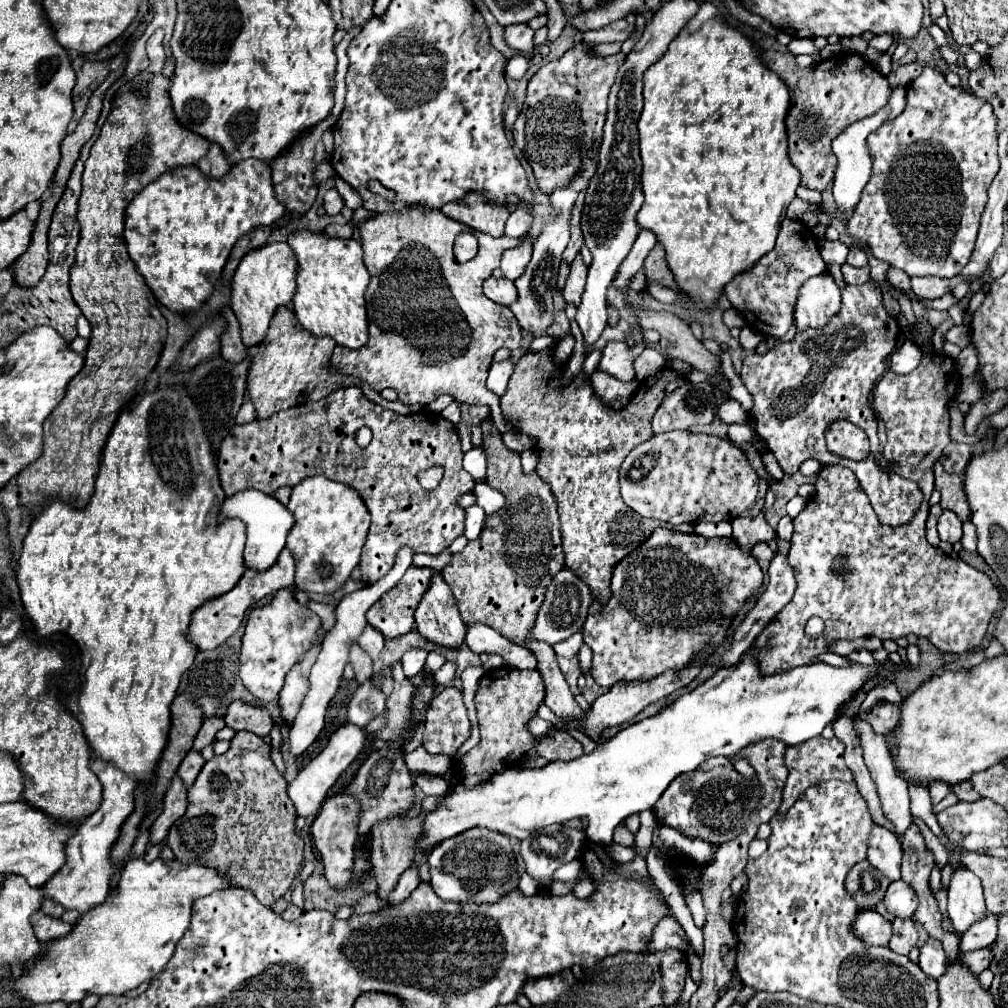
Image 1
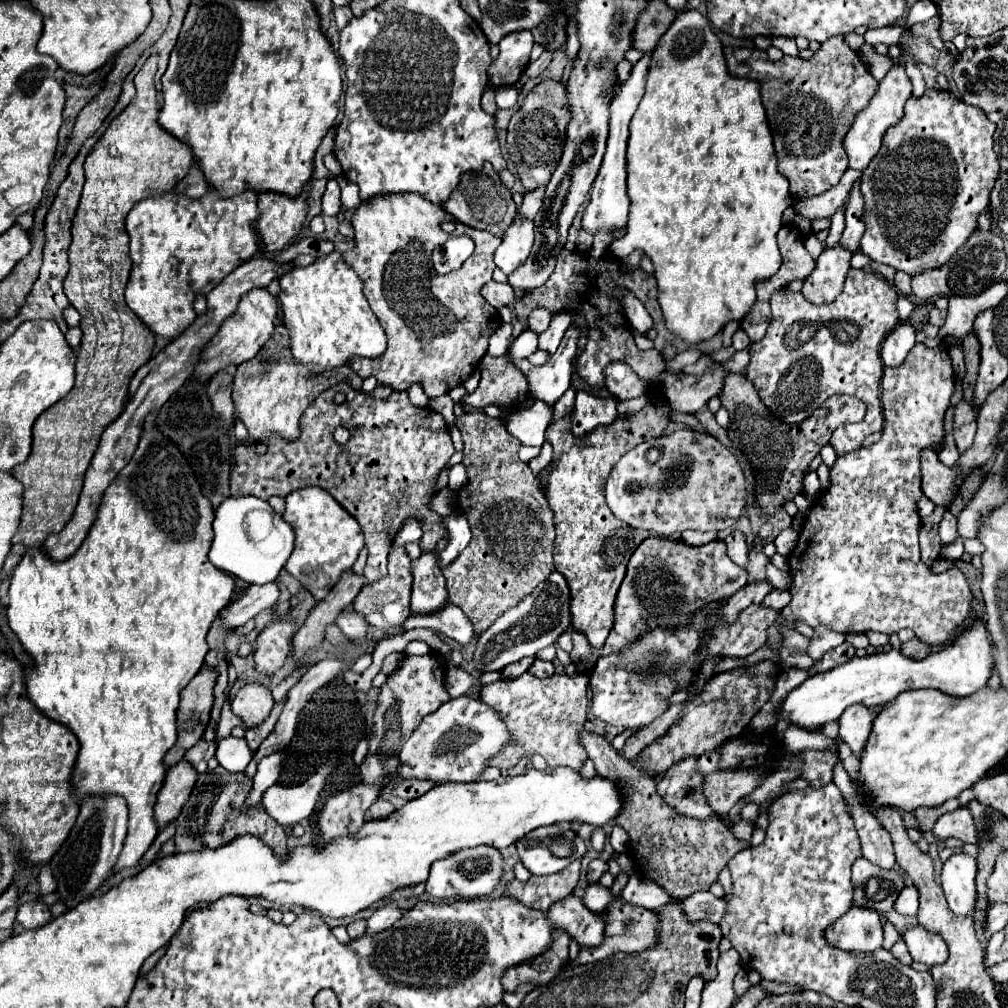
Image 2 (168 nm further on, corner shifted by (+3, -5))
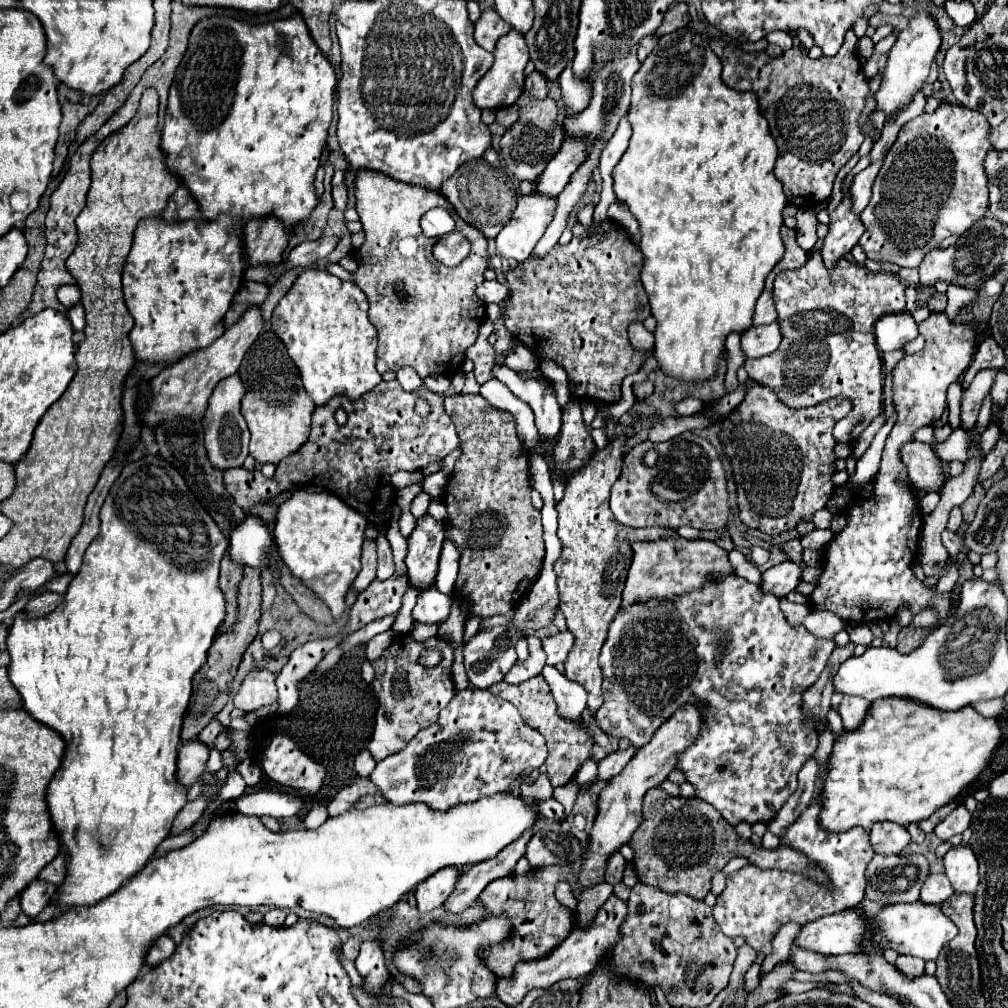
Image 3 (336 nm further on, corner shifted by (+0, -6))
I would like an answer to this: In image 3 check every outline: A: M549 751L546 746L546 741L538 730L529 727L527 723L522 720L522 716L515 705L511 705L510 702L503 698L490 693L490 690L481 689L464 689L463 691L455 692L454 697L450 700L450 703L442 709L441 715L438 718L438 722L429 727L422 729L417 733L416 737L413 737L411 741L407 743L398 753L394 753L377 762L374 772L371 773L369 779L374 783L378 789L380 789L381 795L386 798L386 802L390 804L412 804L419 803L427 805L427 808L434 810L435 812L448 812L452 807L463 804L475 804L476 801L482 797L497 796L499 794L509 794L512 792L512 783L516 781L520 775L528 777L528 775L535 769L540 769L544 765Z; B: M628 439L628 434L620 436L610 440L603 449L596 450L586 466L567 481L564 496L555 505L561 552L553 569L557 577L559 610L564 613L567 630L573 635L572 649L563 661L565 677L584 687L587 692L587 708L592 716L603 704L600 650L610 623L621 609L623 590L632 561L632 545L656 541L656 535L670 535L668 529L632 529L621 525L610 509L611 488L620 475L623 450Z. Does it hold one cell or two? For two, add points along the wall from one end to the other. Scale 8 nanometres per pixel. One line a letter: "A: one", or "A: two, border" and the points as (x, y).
A: one
B: one

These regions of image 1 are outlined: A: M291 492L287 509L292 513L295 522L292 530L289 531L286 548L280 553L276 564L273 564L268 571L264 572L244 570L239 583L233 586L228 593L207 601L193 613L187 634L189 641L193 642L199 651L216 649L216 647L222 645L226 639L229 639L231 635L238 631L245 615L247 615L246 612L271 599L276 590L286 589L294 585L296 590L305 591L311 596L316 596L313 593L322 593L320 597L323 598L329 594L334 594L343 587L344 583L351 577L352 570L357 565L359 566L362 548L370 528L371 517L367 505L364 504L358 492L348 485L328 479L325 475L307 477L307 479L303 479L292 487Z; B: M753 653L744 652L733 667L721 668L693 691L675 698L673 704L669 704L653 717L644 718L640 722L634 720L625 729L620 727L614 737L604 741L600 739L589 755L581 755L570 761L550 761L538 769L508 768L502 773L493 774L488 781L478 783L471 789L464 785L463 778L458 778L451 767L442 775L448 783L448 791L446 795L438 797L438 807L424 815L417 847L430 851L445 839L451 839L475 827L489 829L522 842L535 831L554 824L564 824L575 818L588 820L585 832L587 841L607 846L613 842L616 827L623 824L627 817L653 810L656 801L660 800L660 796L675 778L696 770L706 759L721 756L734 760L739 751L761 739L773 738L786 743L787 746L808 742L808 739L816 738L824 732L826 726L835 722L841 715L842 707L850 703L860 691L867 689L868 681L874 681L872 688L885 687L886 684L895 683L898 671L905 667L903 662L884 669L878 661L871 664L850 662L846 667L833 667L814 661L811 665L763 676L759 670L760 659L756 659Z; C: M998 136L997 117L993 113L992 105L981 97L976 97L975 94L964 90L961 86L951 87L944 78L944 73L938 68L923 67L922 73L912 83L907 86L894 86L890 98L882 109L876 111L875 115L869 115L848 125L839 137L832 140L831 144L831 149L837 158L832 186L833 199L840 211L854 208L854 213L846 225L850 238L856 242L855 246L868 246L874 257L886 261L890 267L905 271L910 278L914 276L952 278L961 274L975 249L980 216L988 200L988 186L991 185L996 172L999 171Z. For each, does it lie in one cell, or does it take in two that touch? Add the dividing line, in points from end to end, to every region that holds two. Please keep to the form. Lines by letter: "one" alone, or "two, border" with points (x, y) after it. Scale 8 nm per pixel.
A: two, border (287, 547), (294, 562), (293, 584)
B: one
C: two, border (907, 86), (905, 106), (901, 112), (866, 138), (871, 172), (854, 208)

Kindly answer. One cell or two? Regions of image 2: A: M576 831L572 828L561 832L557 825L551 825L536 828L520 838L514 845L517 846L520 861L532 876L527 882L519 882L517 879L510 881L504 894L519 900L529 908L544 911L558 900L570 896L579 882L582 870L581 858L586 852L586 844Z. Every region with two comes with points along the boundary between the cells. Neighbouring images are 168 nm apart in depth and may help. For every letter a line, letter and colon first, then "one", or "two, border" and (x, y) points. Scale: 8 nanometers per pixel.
A: two, border (580, 859), (573, 859), (561, 871), (544, 875), (532, 875)

